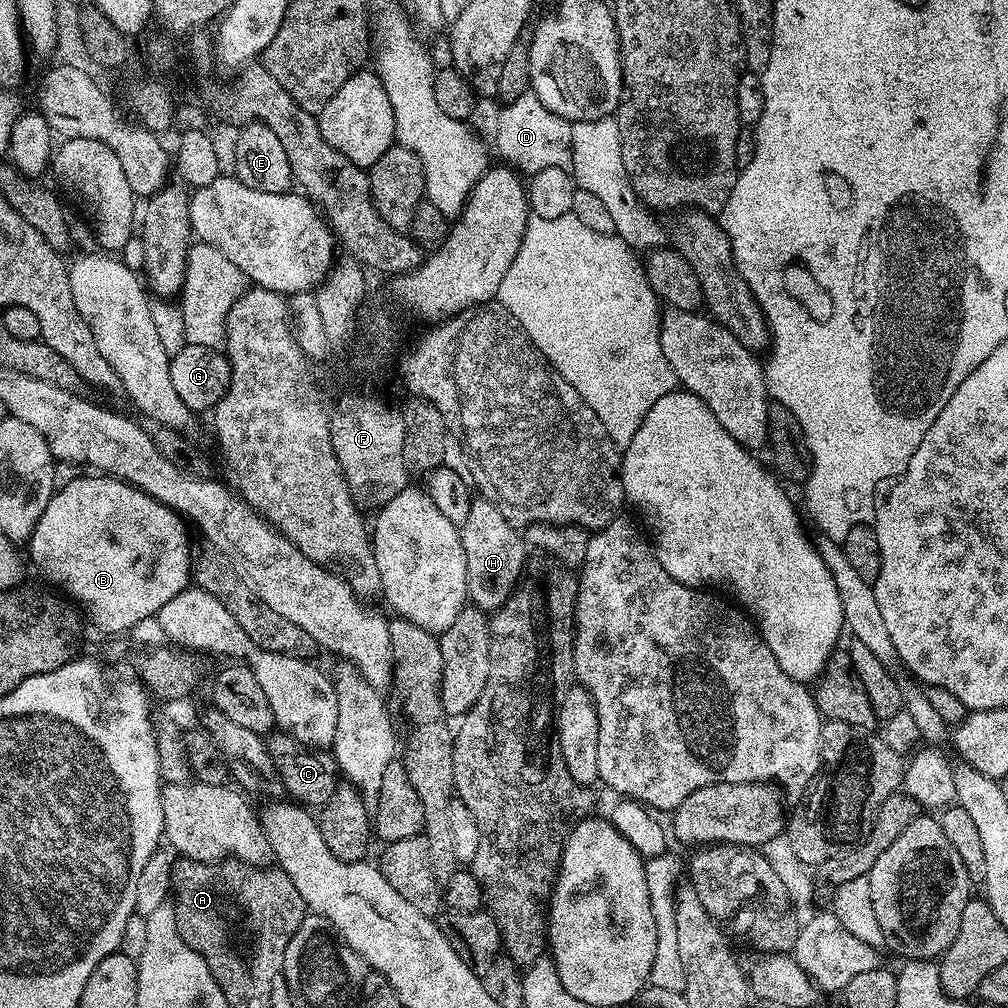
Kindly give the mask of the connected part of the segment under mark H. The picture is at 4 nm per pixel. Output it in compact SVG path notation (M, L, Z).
M473 499L470 514L460 528L462 550L466 554L466 574L468 575L468 594L475 607L495 610L503 604L509 592L516 587L526 571L530 559L529 549L524 537L489 500Z

